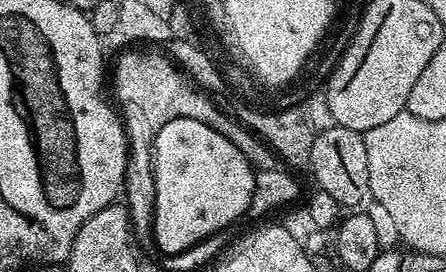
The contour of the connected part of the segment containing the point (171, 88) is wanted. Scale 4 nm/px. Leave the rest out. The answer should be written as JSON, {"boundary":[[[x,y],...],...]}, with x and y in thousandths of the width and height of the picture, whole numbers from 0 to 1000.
{"boundary":[[[296,180],[287,188],[260,232],[260,364],[269,375],[267,419],[274,426],[278,489],[287,504],[291,570],[287,614],[278,629],[276,728],[283,735],[287,798],[296,827],[296,857],[307,897],[323,908],[341,908],[345,893],[345,809],[350,801],[350,695],[339,654],[314,658],[314,599],[339,603],[341,533],[350,522],[350,496],[363,474],[363,460],[381,460],[381,445],[401,438],[475,438],[480,489],[498,489],[507,518],[522,526],[545,563],[567,618],[594,629],[621,610],[623,585],[617,566],[558,471],[527,434],[509,404],[498,401],[493,419],[484,412],[493,393],[475,408],[466,393],[469,353],[455,331],[442,327],[413,268],[386,224],[386,217],[359,202],[330,202],[330,184]]]}

